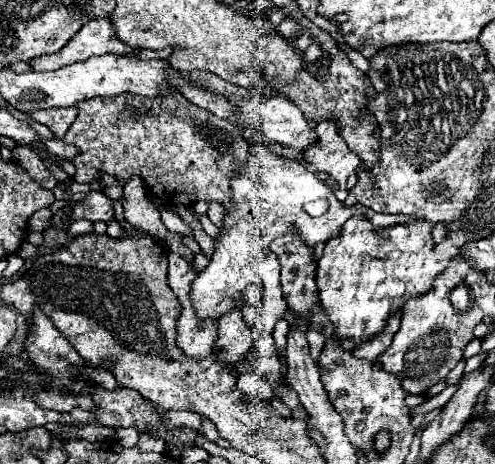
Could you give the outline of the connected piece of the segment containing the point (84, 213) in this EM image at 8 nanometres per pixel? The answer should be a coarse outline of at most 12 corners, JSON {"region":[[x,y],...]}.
{"region":[[90,191],[86,201],[66,203],[72,221],[110,221],[114,205],[100,191]]}

